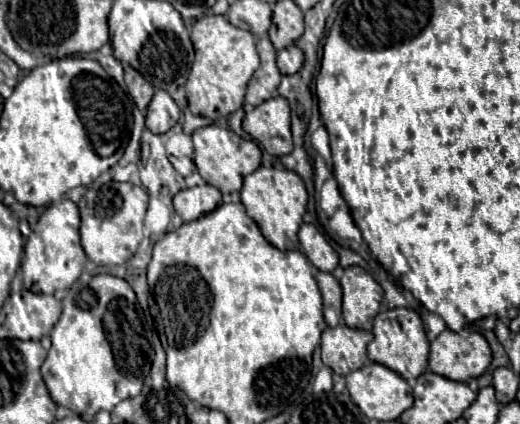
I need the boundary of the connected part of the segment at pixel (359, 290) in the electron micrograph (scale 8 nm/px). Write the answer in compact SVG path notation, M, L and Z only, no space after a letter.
M361 266L345 268L341 278L342 317L349 328L371 330L383 300L383 288Z

